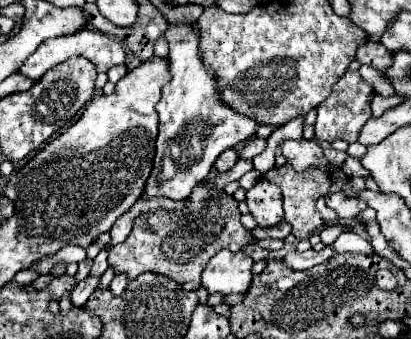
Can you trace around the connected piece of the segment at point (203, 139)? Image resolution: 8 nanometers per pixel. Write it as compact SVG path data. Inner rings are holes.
M168 24L168 30L166 30L164 36L170 42L168 60L170 60L172 80L162 88L162 98L156 104L156 110L158 110L158 116L160 116L160 130L158 130L158 138L156 138L156 156L154 156L152 174L148 176L148 182L144 186L144 194L140 196L142 202L146 202L150 198L156 198L156 196L170 198L170 200L186 200L190 196L192 188L208 178L216 158L226 148L246 142L258 130L258 124L252 118L236 114L228 106L224 106L220 102L220 98L216 94L214 74L210 70L206 70L206 66L202 64L200 54L198 54L198 40L200 40L200 36L196 36L192 32L190 24L186 24L186 26L172 26L172 24ZM166 166L172 168L170 174L166 172Z

